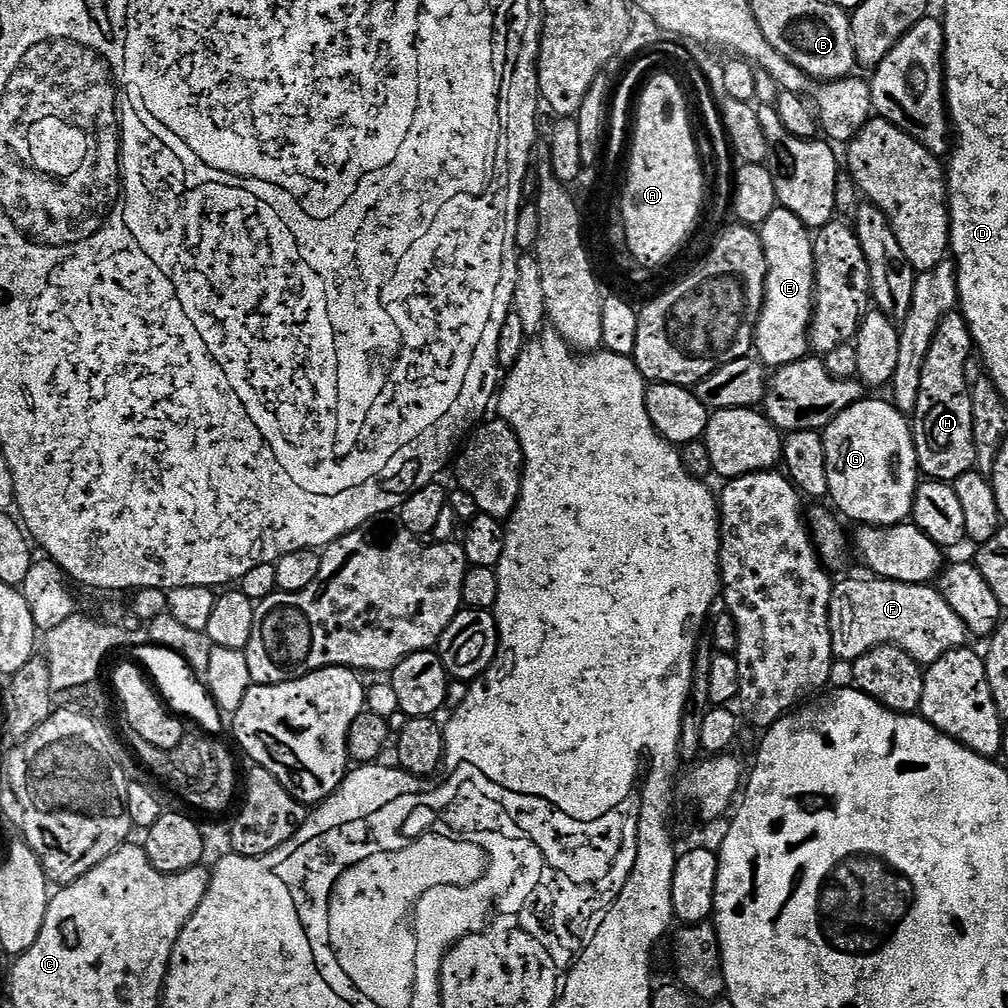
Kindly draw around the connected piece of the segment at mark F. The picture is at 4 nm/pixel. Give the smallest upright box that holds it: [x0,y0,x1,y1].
[830,578,969,665]

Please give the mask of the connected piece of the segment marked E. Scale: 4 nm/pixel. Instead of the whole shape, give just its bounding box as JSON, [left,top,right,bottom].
[755,206,816,370]

